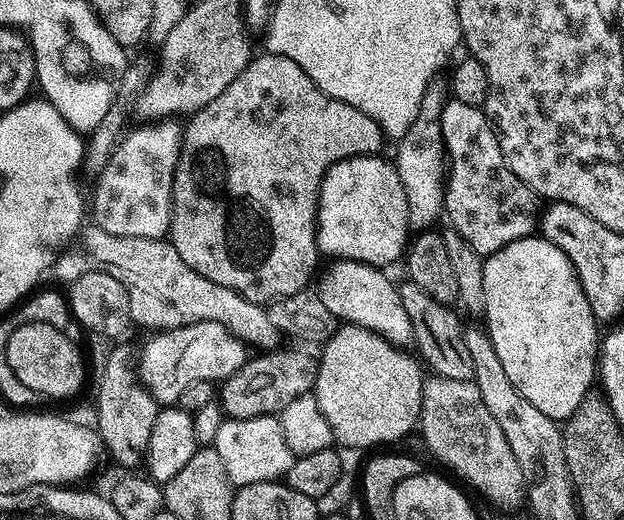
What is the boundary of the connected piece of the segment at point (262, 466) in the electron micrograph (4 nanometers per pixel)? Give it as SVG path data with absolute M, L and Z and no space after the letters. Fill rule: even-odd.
M271 414L257 418L225 417L218 428L214 449L222 456L226 476L236 488L283 479L292 467L294 457L279 417Z

